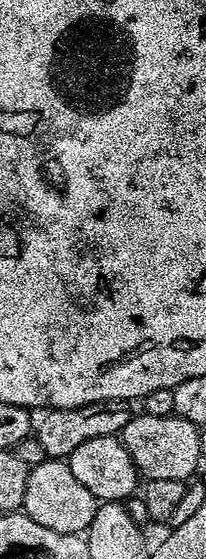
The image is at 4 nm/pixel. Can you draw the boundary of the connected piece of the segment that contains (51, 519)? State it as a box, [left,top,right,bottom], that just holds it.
[22,459,98,535]

